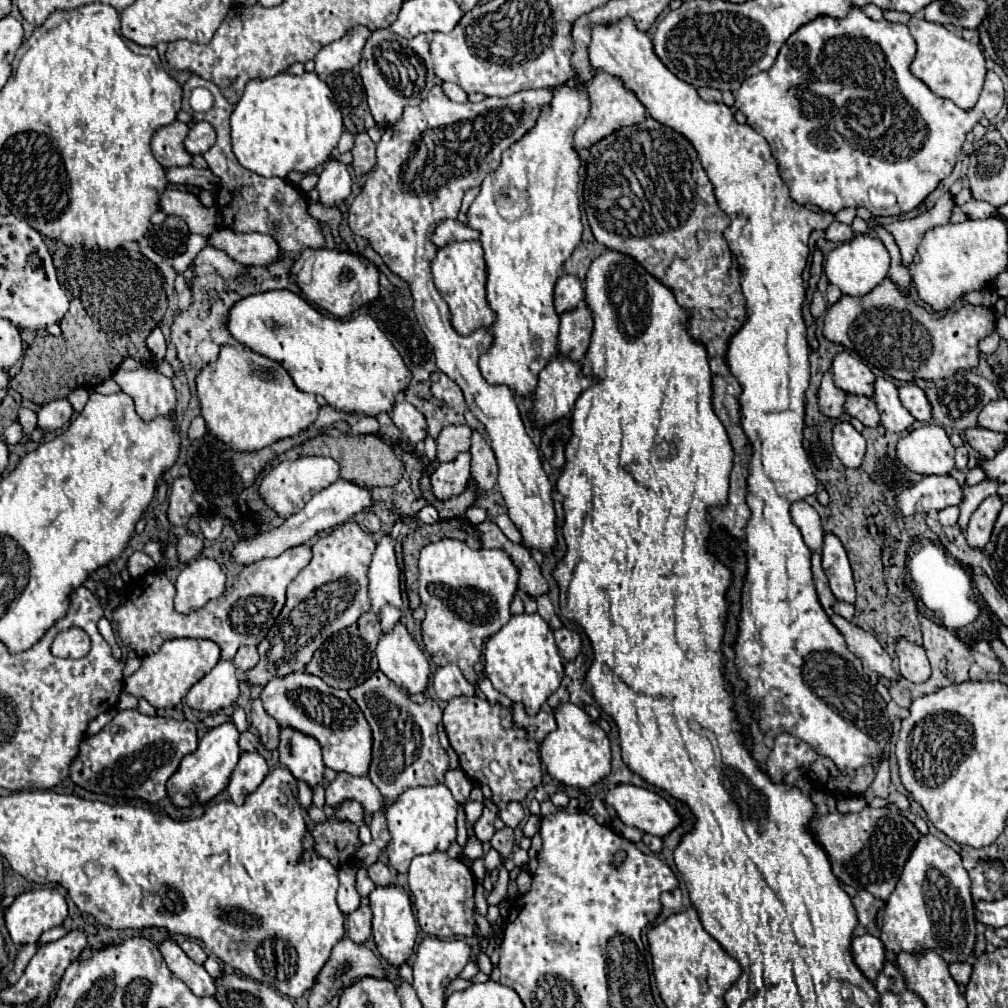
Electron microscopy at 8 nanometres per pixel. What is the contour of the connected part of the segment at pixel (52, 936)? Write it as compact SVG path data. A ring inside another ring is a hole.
M61 925L52 928L51 930L47 931L46 933L43 933L40 939L37 942L37 946L48 942L55 941L56 939L59 939L63 936L65 936L68 933L67 930L65 930Z

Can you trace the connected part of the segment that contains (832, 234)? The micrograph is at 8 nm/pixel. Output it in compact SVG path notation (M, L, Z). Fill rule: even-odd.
M834 221L828 229L826 229L826 239L828 241L836 241L836 243L844 243L844 241L850 241L854 237L854 231L850 225L844 225L844 223L838 223Z

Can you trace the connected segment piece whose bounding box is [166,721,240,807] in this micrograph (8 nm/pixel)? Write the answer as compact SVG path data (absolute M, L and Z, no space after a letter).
M226 721L226 723L210 729L202 737L198 749L182 759L178 771L166 783L168 795L174 801L174 805L178 805L178 807L204 805L208 799L218 795L228 785L230 773L234 771L234 767L238 763L238 755L240 755L238 737L240 737L240 733L232 721Z

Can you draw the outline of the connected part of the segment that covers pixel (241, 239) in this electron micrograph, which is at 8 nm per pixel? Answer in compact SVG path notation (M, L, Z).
M220 229L210 235L210 245L226 251L232 259L246 267L266 267L280 255L274 237L266 237L264 233L232 233L230 229Z

